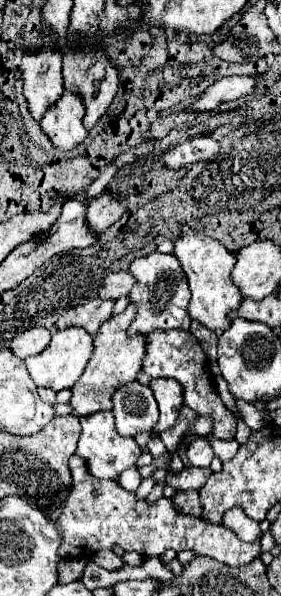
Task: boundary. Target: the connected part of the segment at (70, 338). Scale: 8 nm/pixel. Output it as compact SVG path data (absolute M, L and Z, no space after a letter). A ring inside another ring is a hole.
M70 327L64 331L54 331L50 345L42 353L24 359L24 363L38 387L50 387L54 391L60 391L70 389L78 381L82 369L86 369L86 363L92 357L92 351L94 351L94 337L82 327Z

